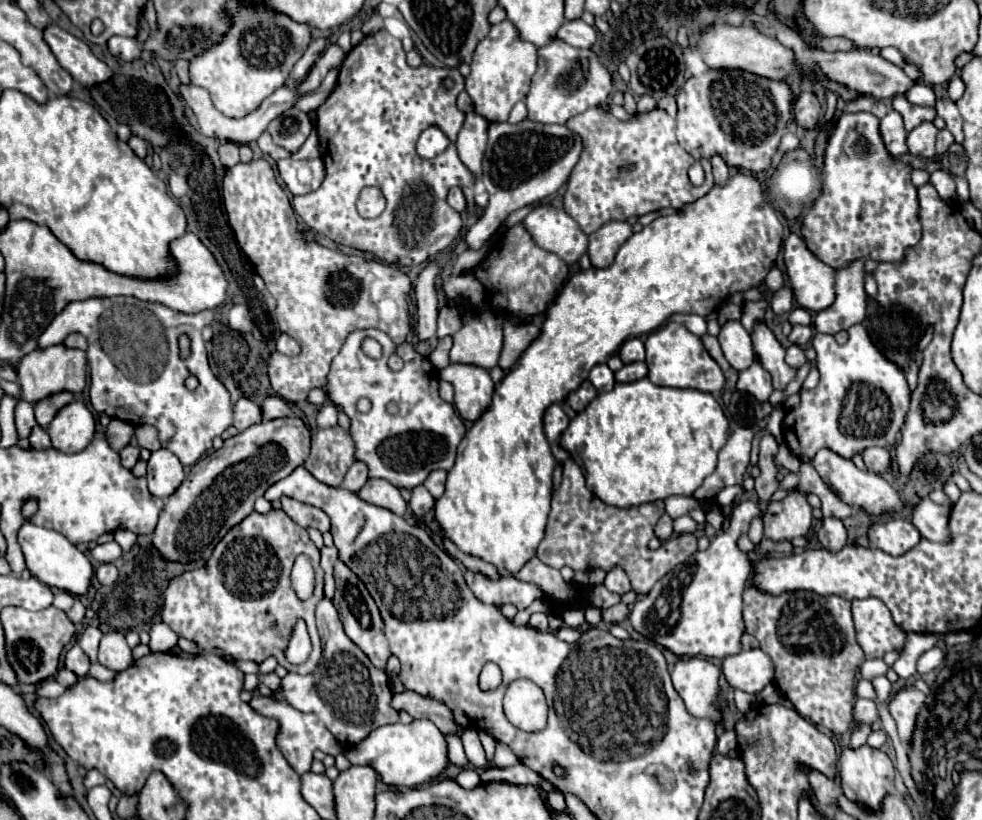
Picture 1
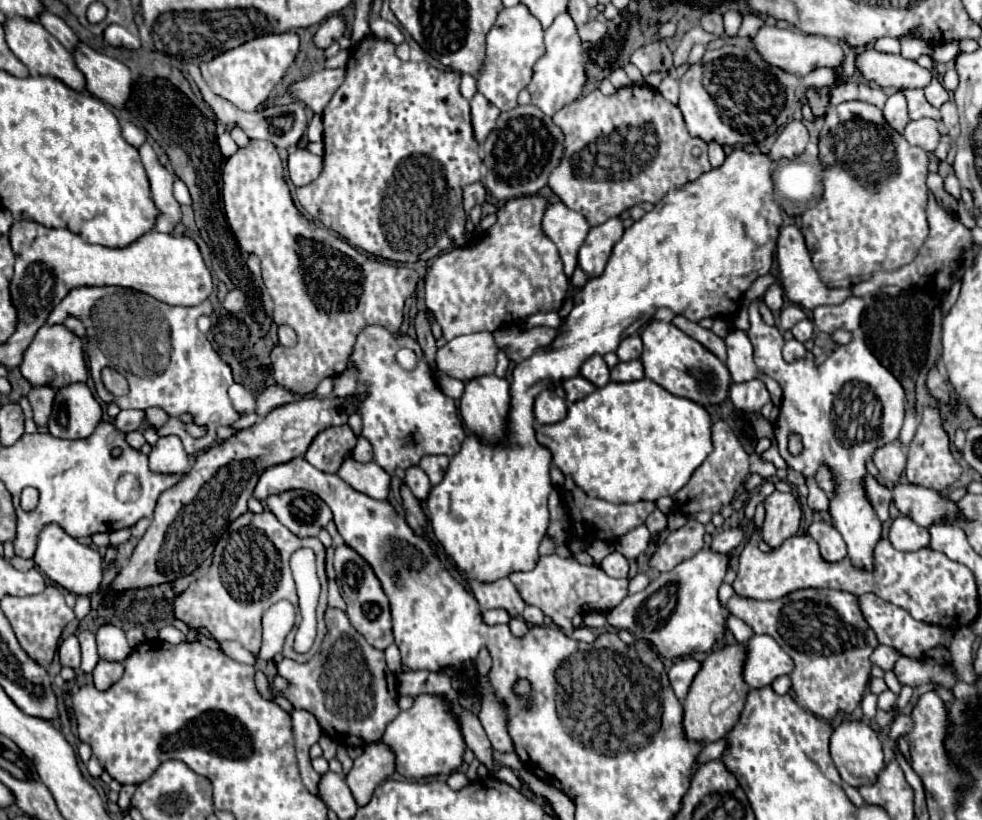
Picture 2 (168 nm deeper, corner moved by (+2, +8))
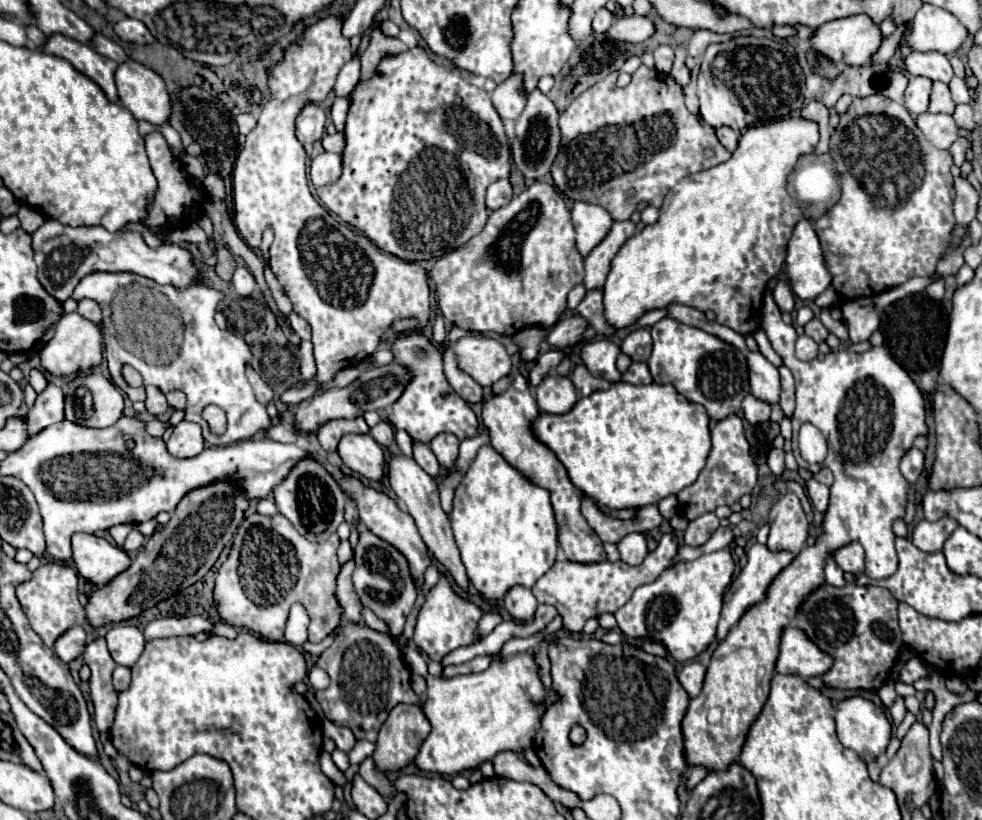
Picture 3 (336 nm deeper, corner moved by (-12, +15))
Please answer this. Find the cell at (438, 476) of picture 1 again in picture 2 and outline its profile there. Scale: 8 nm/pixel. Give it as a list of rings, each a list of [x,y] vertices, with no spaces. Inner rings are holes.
[[[428,455],[420,461],[420,467],[430,477],[430,483],[438,485],[444,477],[446,467],[448,467],[448,457],[446,455]]]

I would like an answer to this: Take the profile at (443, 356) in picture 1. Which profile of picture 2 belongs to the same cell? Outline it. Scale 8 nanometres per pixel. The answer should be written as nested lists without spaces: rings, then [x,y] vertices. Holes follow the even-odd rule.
[[[518,197],[510,199],[500,211],[496,225],[486,233],[480,243],[468,247],[456,247],[448,253],[436,257],[432,267],[426,273],[426,307],[442,327],[442,337],[446,341],[474,333],[474,331],[496,331],[504,325],[520,323],[524,317],[540,311],[560,311],[568,295],[568,277],[562,269],[562,259],[556,245],[542,233],[540,221],[546,207],[546,199]]]

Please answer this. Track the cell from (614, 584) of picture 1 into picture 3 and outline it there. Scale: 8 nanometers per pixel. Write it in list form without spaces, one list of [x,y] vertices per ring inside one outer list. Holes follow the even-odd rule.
[[[628,534],[618,542],[618,550],[620,550],[620,560],[624,560],[626,564],[640,564],[646,554],[648,554],[648,546],[646,546],[646,534]]]

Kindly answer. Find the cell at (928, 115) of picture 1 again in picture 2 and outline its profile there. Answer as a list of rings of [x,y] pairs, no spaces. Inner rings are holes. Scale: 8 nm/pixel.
[[[904,89],[902,93],[906,95],[906,101],[908,101],[910,119],[922,119],[922,117],[940,119],[940,111],[926,101],[922,89]]]

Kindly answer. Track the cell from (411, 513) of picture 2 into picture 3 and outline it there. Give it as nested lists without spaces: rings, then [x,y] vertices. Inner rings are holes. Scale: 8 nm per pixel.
[[[396,454],[388,460],[388,480],[392,490],[396,492],[396,496],[402,500],[402,504],[406,506],[408,514],[414,518],[418,532],[422,536],[422,540],[426,542],[428,550],[434,554],[434,558],[448,570],[448,574],[454,578],[454,582],[468,592],[468,576],[464,570],[464,564],[460,560],[460,552],[458,546],[454,542],[454,534],[450,528],[450,518],[444,514],[444,510],[440,508],[440,498],[438,498],[438,486],[434,482],[432,476],[428,476],[414,458],[408,458],[404,454]]]

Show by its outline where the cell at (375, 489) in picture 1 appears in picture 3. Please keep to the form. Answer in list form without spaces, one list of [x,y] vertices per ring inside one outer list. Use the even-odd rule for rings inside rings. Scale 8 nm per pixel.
[[[344,436],[338,444],[338,454],[342,462],[352,470],[370,480],[382,480],[384,476],[384,452],[372,440],[372,436]]]

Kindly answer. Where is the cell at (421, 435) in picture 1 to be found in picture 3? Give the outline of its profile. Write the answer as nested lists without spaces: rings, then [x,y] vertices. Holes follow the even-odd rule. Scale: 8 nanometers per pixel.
[[[410,332],[410,334],[400,334],[394,340],[392,352],[396,356],[396,362],[406,364],[406,368],[414,376],[412,382],[406,386],[404,394],[392,406],[392,412],[388,416],[388,422],[394,428],[404,428],[414,440],[426,444],[440,432],[452,432],[460,440],[478,434],[476,414],[460,396],[456,396],[456,392],[450,388],[444,376],[442,350],[438,346],[434,346],[422,332]],[[416,350],[424,350],[424,352],[416,352]]]

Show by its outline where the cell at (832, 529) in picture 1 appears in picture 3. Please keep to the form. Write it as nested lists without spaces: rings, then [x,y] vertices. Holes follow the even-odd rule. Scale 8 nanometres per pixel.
[[[852,542],[834,554],[836,564],[854,576],[860,576],[864,572],[864,548],[858,542]]]

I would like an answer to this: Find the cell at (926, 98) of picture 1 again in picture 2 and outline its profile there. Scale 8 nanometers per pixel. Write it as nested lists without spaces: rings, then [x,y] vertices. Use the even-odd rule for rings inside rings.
[[[932,79],[928,87],[924,87],[924,95],[926,95],[928,103],[934,107],[940,107],[942,103],[946,103],[950,99],[950,93],[936,79]]]

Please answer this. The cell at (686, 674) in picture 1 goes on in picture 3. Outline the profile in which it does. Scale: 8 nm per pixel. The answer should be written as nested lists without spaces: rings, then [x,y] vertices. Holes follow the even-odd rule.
[[[688,662],[678,674],[678,680],[690,698],[696,698],[700,694],[704,684],[704,674],[706,674],[706,668],[700,662]]]

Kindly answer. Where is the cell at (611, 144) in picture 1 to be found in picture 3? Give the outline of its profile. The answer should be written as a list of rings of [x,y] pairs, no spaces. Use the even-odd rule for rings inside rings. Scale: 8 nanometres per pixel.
[[[644,64],[632,74],[632,82],[626,88],[614,88],[618,74],[612,72],[604,80],[596,82],[592,88],[582,92],[562,114],[560,114],[560,134],[562,146],[556,164],[552,166],[552,180],[560,194],[570,200],[580,200],[588,204],[604,206],[614,220],[630,220],[632,212],[640,202],[660,208],[666,192],[674,184],[694,172],[708,170],[730,158],[730,152],[718,142],[712,126],[700,124],[684,106],[684,92],[670,74],[656,72]],[[712,148],[714,156],[706,158],[704,150]]]

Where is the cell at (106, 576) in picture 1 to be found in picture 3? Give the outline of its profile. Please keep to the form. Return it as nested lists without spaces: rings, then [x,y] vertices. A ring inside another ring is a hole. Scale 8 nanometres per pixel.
[[[132,528],[132,532],[128,534],[128,538],[126,538],[126,544],[124,544],[124,550],[126,552],[134,552],[134,550],[138,550],[142,544],[144,544],[144,536],[136,530],[136,528]]]

